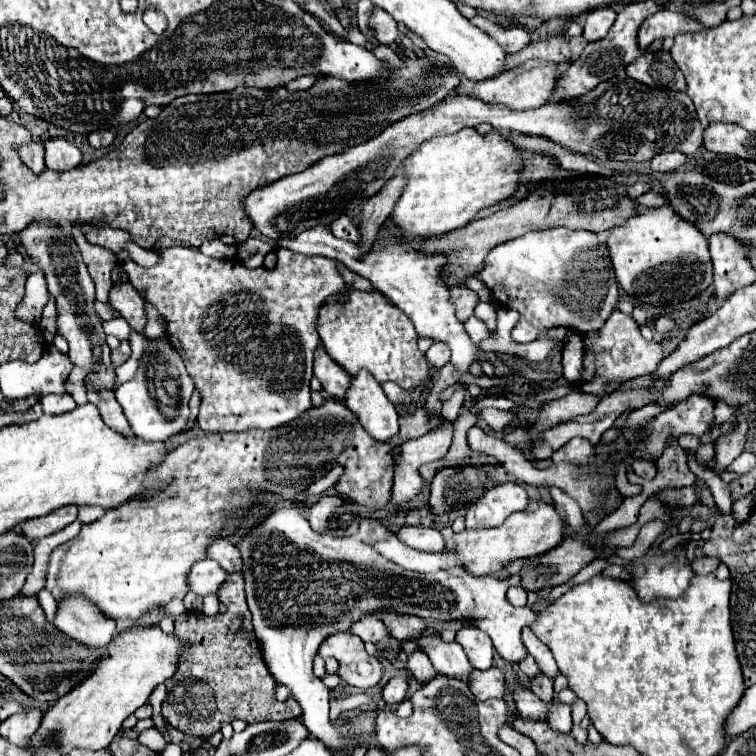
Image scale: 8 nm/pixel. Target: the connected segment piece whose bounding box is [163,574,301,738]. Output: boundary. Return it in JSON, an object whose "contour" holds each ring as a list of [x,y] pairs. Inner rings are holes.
{"contour":[[[229,574],[229,580],[237,582],[239,594],[235,598],[235,608],[229,608],[227,614],[205,616],[203,612],[189,612],[175,616],[175,634],[179,634],[179,638],[189,646],[183,650],[177,672],[169,682],[163,714],[167,724],[187,736],[207,738],[233,720],[255,724],[263,720],[291,720],[301,716],[301,706],[295,698],[277,702],[275,680],[263,662],[259,642],[253,632],[251,612],[245,602],[243,576]],[[235,616],[241,616],[243,624],[237,632],[229,632],[229,622]]]}

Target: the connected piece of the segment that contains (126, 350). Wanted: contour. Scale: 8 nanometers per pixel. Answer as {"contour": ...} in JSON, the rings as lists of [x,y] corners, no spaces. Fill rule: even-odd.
{"contour":[[[121,342],[121,344],[119,344],[119,348],[111,352],[111,362],[113,362],[113,364],[115,364],[115,368],[117,368],[117,366],[121,366],[123,362],[127,362],[127,360],[129,360],[129,356],[131,356],[129,342]]]}

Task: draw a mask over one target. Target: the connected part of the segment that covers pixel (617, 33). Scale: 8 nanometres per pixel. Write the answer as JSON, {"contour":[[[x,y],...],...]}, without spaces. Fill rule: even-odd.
{"contour":[[[627,4],[627,8],[619,8],[617,20],[611,26],[609,34],[599,42],[587,44],[583,54],[561,74],[559,84],[557,84],[555,92],[553,92],[553,100],[559,102],[559,100],[569,100],[569,98],[579,98],[579,96],[587,94],[589,90],[597,88],[597,84],[613,78],[627,64],[631,64],[641,54],[639,46],[637,46],[637,40],[635,40],[639,24],[649,14],[655,14],[657,10],[663,10],[663,8],[667,8],[667,4]]]}

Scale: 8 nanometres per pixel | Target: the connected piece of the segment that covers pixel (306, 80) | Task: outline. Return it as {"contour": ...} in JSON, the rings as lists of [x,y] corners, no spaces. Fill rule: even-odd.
{"contour":[[[302,76],[296,78],[293,82],[287,84],[287,90],[309,90],[309,88],[313,86],[315,80],[317,80],[315,76]]]}

